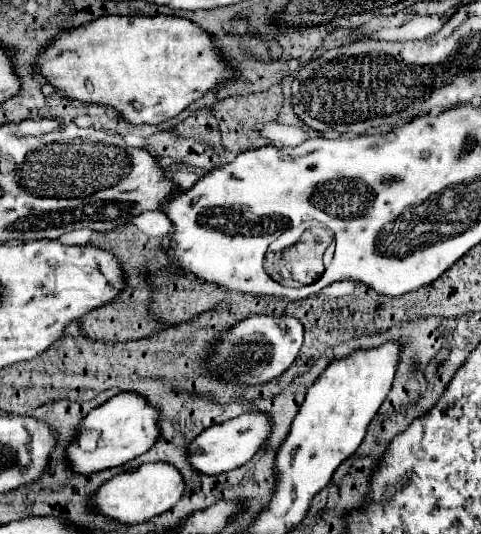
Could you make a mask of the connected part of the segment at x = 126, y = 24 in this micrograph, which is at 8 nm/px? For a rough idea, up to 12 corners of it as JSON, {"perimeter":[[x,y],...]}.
{"perimeter":[[101,16],[33,70],[69,100],[161,124],[233,78],[177,16]]}

